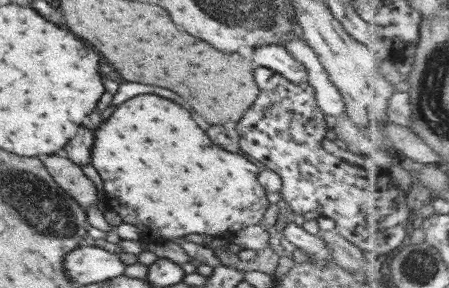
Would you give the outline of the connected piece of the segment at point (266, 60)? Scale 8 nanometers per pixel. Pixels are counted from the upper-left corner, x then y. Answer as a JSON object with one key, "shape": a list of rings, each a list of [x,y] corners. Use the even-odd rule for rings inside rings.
{"shape":[[[277,44],[259,46],[259,48],[255,48],[253,58],[257,60],[259,66],[270,68],[295,84],[308,82],[305,65],[293,58],[284,46]]]}

